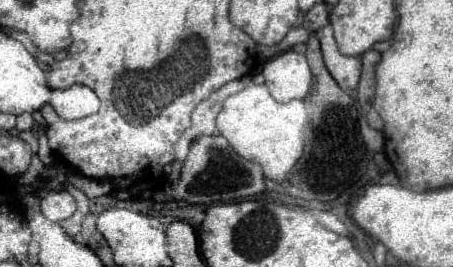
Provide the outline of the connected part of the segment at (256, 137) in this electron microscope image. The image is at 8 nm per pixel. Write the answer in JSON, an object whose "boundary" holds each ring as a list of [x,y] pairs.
{"boundary":[[[248,83],[240,93],[226,97],[222,111],[216,117],[220,135],[228,139],[232,149],[248,161],[256,161],[264,169],[264,177],[274,183],[284,183],[288,169],[304,155],[304,133],[308,127],[308,109],[304,101],[278,103],[268,93],[266,85]]]}

